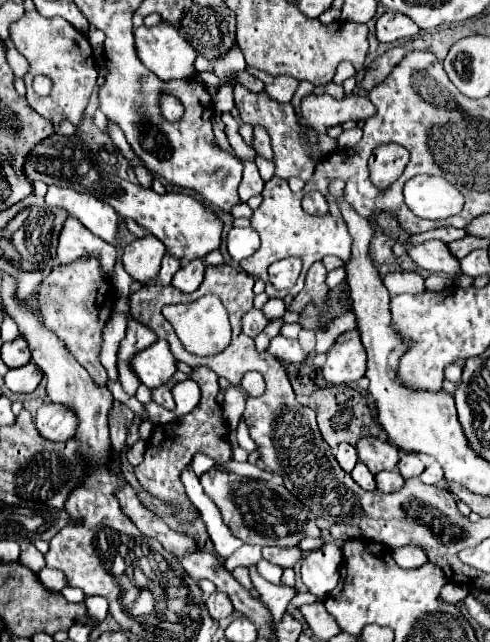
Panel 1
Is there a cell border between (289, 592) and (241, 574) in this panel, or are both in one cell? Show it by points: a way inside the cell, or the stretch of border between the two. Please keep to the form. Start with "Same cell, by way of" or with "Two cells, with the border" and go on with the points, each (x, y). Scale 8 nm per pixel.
Two cells, with the border (248, 567), (251, 580), (253, 581), (254, 589)

